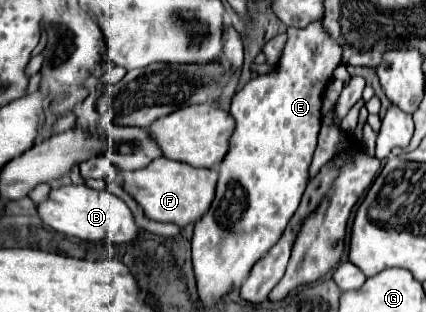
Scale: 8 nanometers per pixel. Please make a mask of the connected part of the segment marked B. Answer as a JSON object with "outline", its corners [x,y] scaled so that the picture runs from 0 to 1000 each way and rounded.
{"outline":[[[200,590],[138,596],[138,603],[120,603],[115,628],[96,654],[82,654],[82,667],[87,667],[92,699],[110,724],[157,756],[176,756],[190,769],[251,763],[275,782],[322,763],[322,724],[312,712],[312,686],[303,679],[298,654],[279,628],[251,609],[218,609],[218,603],[204,603]]]}

